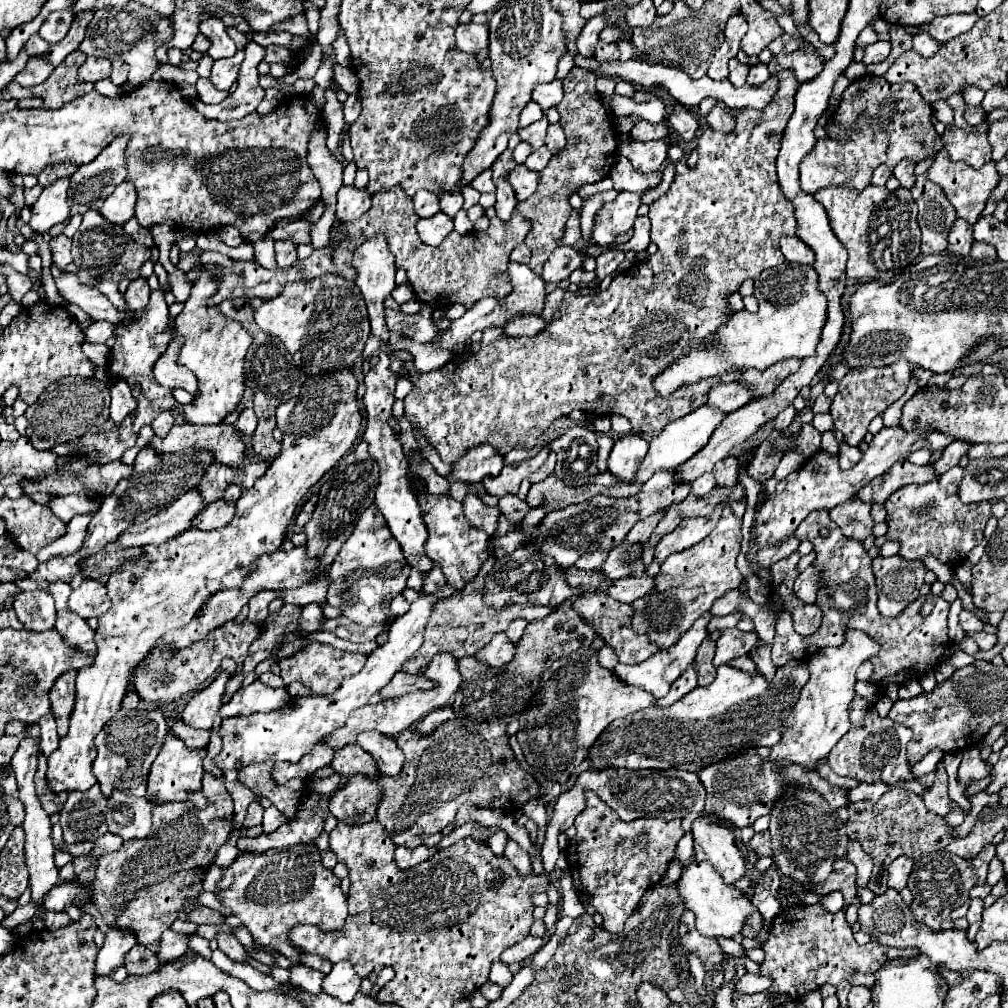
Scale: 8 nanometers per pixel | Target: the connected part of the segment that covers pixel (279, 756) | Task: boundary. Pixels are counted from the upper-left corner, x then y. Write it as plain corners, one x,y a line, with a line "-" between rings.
446,582
446,586
442,586
436,594
422,592
420,598
412,602
410,610
392,622
388,632
388,642
376,648
368,656
366,666
356,676
346,678
334,694
296,698
296,702
290,702
284,708
272,710
268,714
258,712
248,718
224,718
218,730
222,738
222,750
218,756
214,756
216,766
220,770
230,770
230,768
240,770
244,766
260,764
266,760
298,762
310,750
310,746
314,746
318,740
324,740
332,730
342,728
350,712
356,708
362,708
368,702
368,698
374,696
382,686
386,686
390,678
402,668
402,664
420,650
424,642
424,628
432,614
434,604
442,598
450,598
454,592
456,588
450,582

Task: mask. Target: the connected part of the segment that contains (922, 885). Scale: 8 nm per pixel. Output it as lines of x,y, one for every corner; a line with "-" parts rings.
988,844
974,860
958,858
956,854
950,854
948,850
932,852
916,860
914,870
908,878
908,888
914,896
910,904
910,908
914,910
914,918
918,918
918,922
924,922
932,930
940,930
940,922
950,918
952,910
960,908
964,902
970,900
970,888
986,884
988,864
994,858
994,852
996,852
996,846

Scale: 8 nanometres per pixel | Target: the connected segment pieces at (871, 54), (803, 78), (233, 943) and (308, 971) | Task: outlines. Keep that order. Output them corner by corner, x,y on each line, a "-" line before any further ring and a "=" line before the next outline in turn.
876,42
876,44
872,44
872,46
868,46
868,48
864,50
864,60
862,60
862,62
864,62
864,64
884,62
884,60
888,58
890,50
892,50
890,42
=
796,50
792,54
778,54
776,60
778,60
778,66
792,70
794,78
800,84
816,78
816,74
822,72
822,66
824,66
824,58
818,52
816,54
804,54
804,52
=
220,932
218,936
216,936
216,940
218,940
218,948
220,948
228,958
232,958
232,960
236,960
236,962
246,962
246,960
250,960
250,954
242,948
242,944
236,940
234,934
224,934
224,932
=
304,964
290,968
290,982
308,992
314,992
314,994
322,992
322,978
324,978
322,972
312,970
310,966
304,966

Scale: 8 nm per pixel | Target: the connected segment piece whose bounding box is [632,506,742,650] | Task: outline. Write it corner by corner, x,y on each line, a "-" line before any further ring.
726,506
718,526
702,542
678,554
670,554
670,558
662,562
658,576
654,576
652,592
632,602
634,632
648,634
650,642
654,642
660,650
668,650
704,612
710,610
720,596
740,588
742,574
736,568
736,556
742,540
740,524
742,520
732,514
730,506

